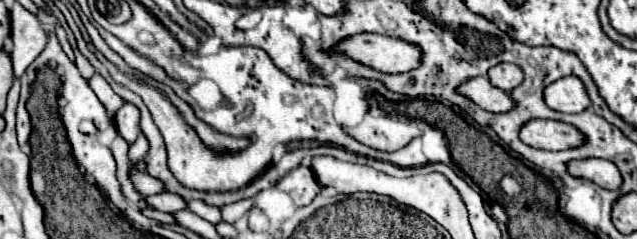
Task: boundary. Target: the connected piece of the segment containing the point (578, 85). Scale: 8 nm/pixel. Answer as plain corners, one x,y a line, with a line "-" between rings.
573,75
547,85
543,91
543,99
547,107
561,113
581,113
591,105
583,83

